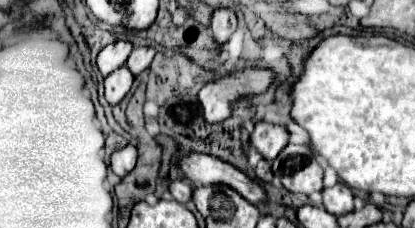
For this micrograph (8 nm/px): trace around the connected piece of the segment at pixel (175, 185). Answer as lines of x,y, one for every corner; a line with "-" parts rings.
174,180
168,184
168,190
172,194
172,198
180,204
186,204
190,198
192,198
192,188
186,186
182,180

